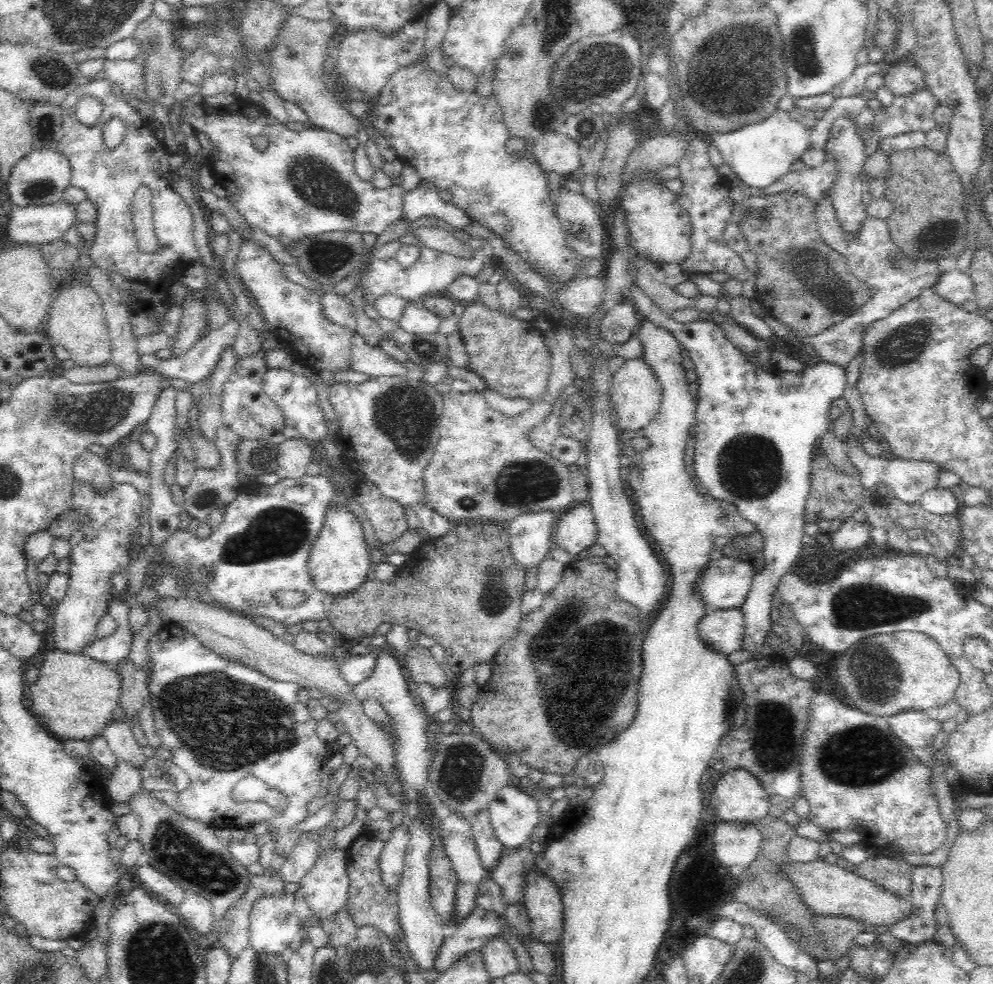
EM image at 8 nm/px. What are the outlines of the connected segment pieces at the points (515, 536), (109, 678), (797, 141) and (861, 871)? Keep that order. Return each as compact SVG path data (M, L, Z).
M530 512L504 525L508 529L510 555L525 574L551 556L548 552L554 536L555 525L552 522L552 512Z
M58 650L43 656L37 665L40 669L37 682L32 686L26 686L26 702L35 719L46 726L49 734L56 734L62 740L91 741L101 736L107 723L110 722L112 713L119 706L122 689L117 669L112 665L87 657L83 653Z
M777 109L760 122L706 138L717 146L723 162L740 178L741 184L764 188L786 176L792 170L792 165L801 160L810 146L811 124L792 120L787 111Z
M876 856L854 866L852 872L876 885L880 885L882 889L910 901L913 867L902 859Z

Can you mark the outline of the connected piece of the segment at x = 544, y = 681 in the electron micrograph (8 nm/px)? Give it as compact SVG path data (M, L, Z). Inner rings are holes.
M582 555L575 557L565 568L560 583L545 594L542 605L532 613L524 616L518 628L518 634L503 644L496 656L491 660L491 679L482 688L479 697L473 704L471 717L468 721L475 732L481 734L491 746L503 756L508 752L517 752L520 758L530 767L544 772L556 772L566 778L576 778L576 760L580 756L592 755L607 742L628 729L635 720L638 706L639 680L643 671L642 664L642 634L638 630L638 609L630 603L624 602L615 594L617 583L616 570L610 569L604 559L599 556Z

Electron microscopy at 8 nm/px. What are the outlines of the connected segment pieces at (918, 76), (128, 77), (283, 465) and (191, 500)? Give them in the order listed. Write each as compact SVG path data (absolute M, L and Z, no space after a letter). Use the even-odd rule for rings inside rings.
M894 62L884 77L887 86L896 97L913 94L924 87L924 73L912 63Z
M134 59L106 60L101 74L111 83L121 84L126 96L147 101L145 94L145 66Z
M304 439L285 440L279 445L276 475L280 479L294 479L305 476L308 464L315 460L315 450L312 443Z
M221 426L215 430L215 436L212 442L220 452L220 455L222 455L220 468L210 471L198 470L194 480L192 480L192 484L183 490L185 502L182 509L186 509L190 518L194 518L200 523L205 523L215 509L220 509L221 507L228 508L238 498L238 491L241 486L237 478L238 472L240 471L235 462L237 447L240 442L236 434L232 432L232 429Z

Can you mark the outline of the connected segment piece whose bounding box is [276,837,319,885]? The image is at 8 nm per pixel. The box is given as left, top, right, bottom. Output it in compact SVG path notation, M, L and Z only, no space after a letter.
M304 837L294 848L292 854L285 858L284 864L276 875L283 885L300 883L303 880L316 862L318 844L318 839Z

